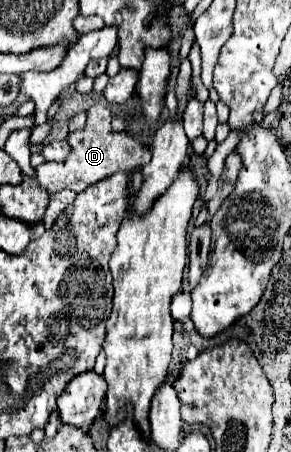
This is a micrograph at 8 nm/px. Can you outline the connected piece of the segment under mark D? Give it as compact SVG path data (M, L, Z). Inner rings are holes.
M96 102L88 112L92 112L92 114L88 114L86 126L68 136L68 144L72 148L70 154L64 160L44 162L36 168L36 178L42 184L42 188L46 188L48 194L60 192L64 188L82 192L88 186L92 186L116 172L138 170L150 162L150 150L138 138L128 136L124 132L112 132L112 128L108 124L110 116L100 114L100 112L110 112L104 102Z

